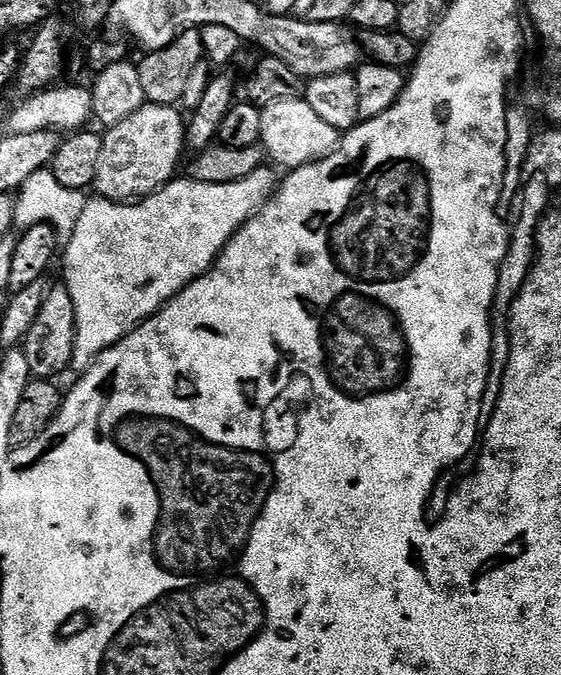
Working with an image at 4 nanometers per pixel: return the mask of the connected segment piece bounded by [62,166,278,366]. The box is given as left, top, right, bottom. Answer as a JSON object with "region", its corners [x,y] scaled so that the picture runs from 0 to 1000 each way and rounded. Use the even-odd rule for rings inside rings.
{"region":[[[478,246],[462,249],[453,252],[453,258],[446,258],[446,264],[415,273],[376,273],[340,264],[308,264],[273,290],[258,290],[241,299],[159,295],[146,311],[146,323],[139,323],[139,335],[132,335],[125,359],[111,367],[111,421],[125,430],[125,441],[132,441],[135,467],[130,535],[137,541],[162,541],[178,523],[230,498],[248,480],[266,474],[299,446],[308,444],[333,421],[373,403],[387,379],[406,363],[408,353],[444,324],[451,313],[449,302],[469,304],[494,277],[496,261],[483,252],[487,253]]]}

